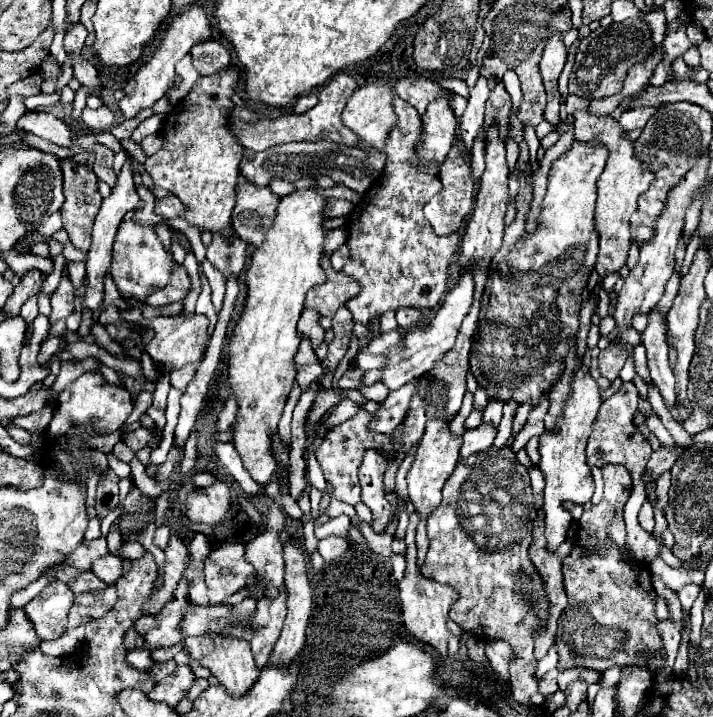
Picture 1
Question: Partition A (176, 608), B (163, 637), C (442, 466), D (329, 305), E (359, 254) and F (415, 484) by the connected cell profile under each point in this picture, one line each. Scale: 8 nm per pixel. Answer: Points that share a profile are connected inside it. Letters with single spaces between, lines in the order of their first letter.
A B
C F
D
E

